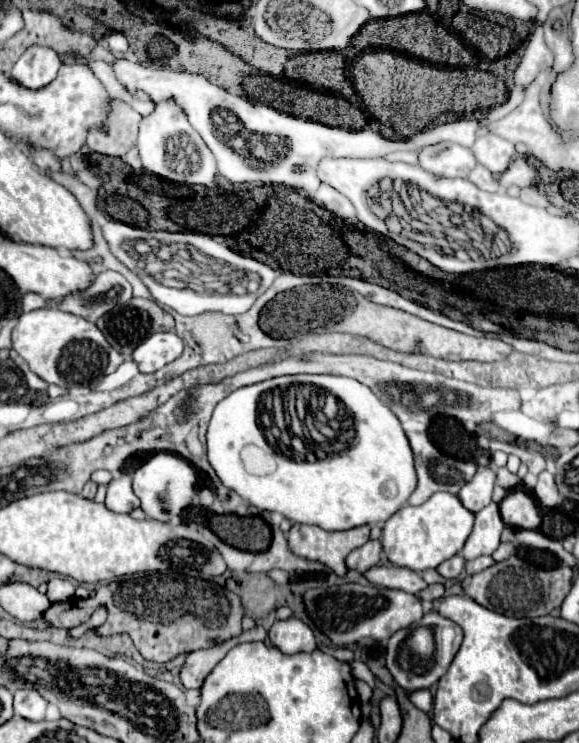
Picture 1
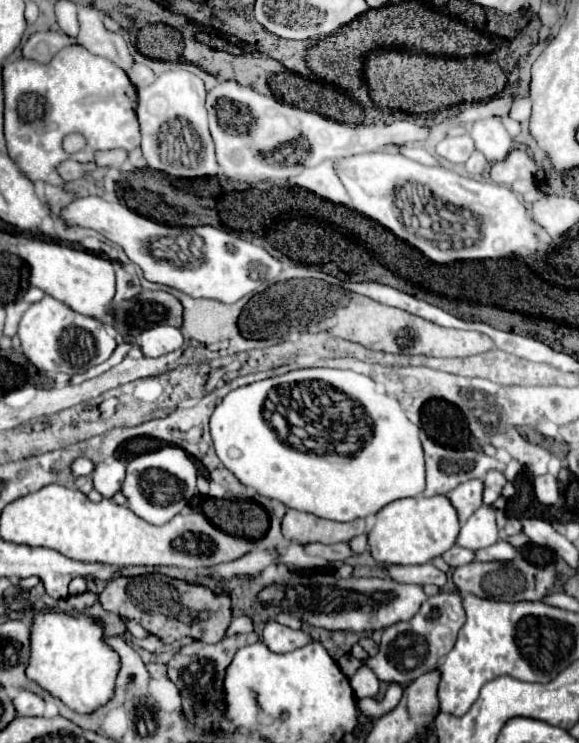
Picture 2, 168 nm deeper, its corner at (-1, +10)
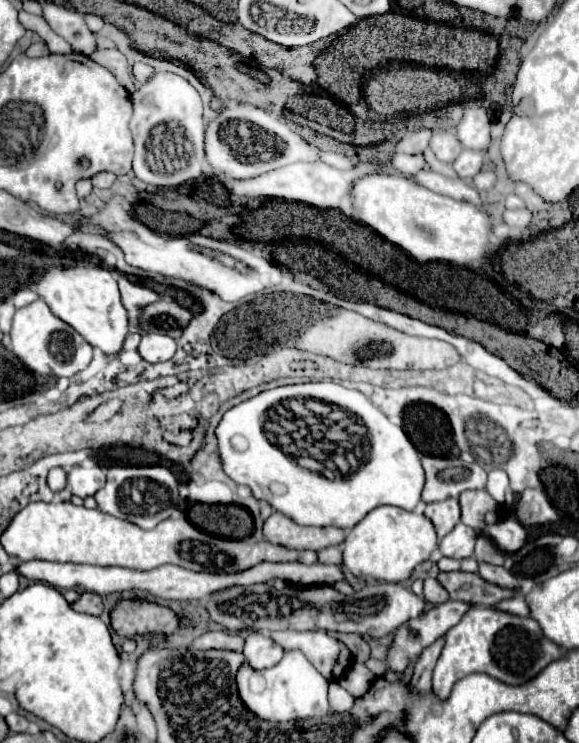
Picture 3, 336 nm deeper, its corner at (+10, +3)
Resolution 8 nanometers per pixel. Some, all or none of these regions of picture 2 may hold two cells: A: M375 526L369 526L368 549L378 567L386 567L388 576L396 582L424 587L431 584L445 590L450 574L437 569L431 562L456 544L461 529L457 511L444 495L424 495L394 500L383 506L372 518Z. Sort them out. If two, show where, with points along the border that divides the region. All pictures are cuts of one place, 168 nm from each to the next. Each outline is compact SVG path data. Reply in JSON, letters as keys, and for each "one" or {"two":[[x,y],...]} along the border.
{"A":{"two":[[430,562],[409,565],[388,564],[385,566]]}}

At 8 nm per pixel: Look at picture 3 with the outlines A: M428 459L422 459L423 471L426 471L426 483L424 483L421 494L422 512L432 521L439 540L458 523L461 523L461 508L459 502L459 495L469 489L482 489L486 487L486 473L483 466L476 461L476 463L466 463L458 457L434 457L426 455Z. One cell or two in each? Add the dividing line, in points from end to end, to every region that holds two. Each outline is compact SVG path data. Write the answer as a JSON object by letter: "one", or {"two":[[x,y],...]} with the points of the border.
{"A":{"two":[[458,498],[456,496],[449,496],[442,500],[422,505]]}}

